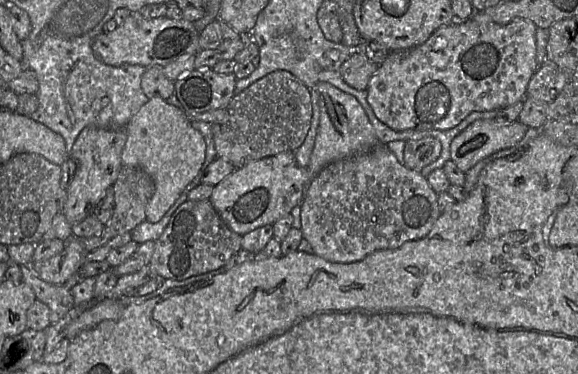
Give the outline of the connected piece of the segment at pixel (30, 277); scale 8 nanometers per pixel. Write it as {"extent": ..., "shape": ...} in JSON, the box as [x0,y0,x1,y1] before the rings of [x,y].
{"extent":[19,263,74,324],"shape":[[[32,263],[19,266],[23,281],[32,287],[36,299],[49,307],[51,324],[57,323],[74,307],[73,295],[69,288],[64,285],[53,285],[42,280],[33,269]]]}

